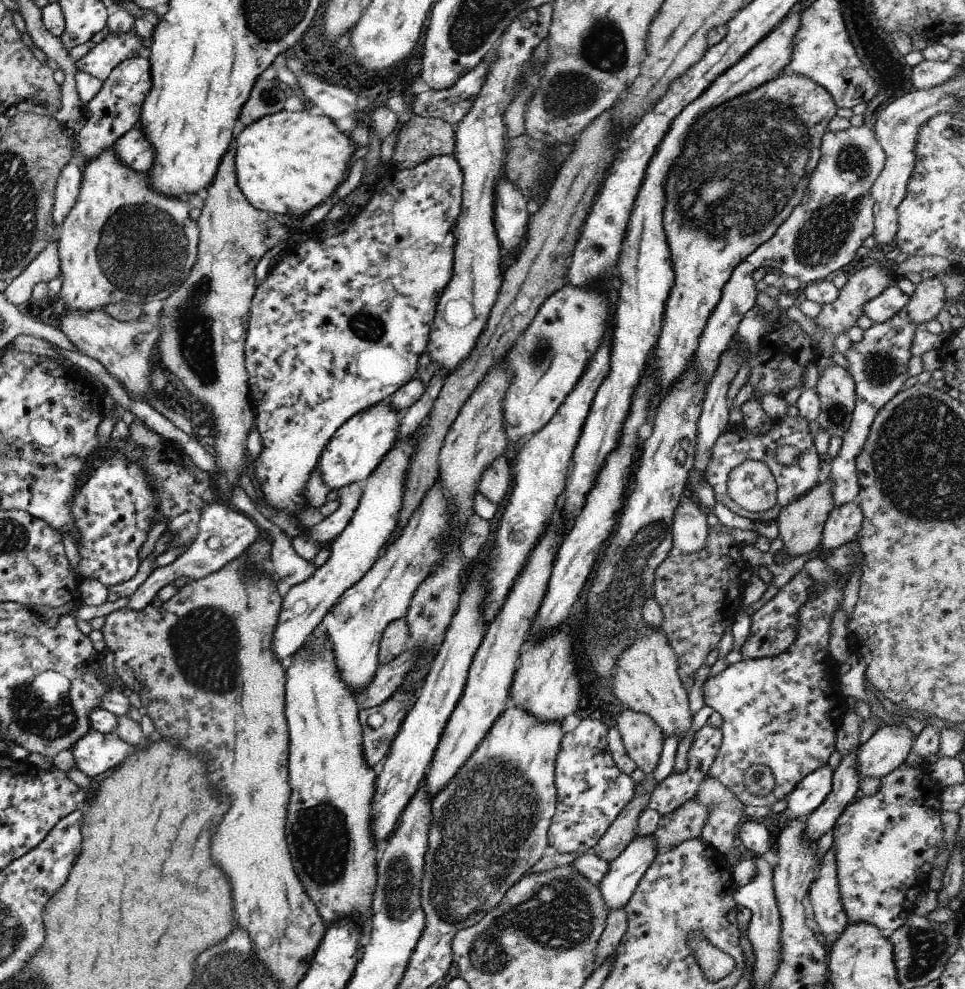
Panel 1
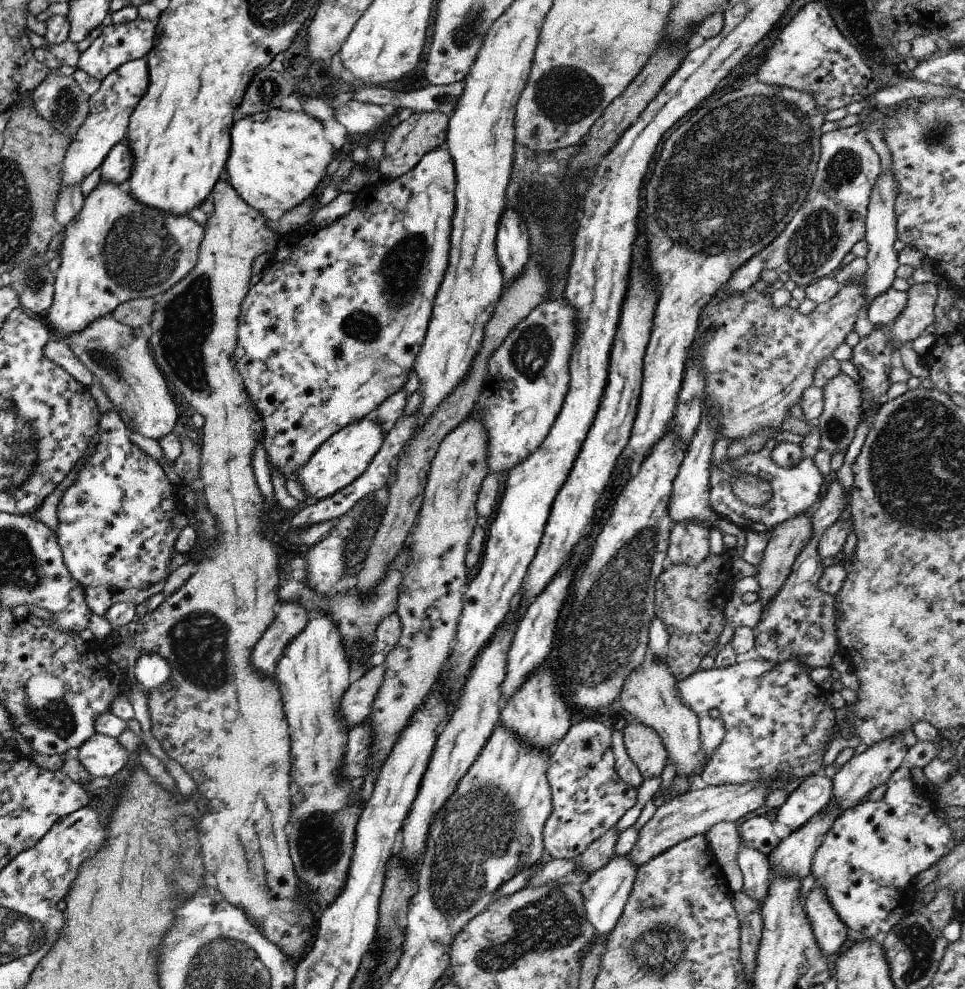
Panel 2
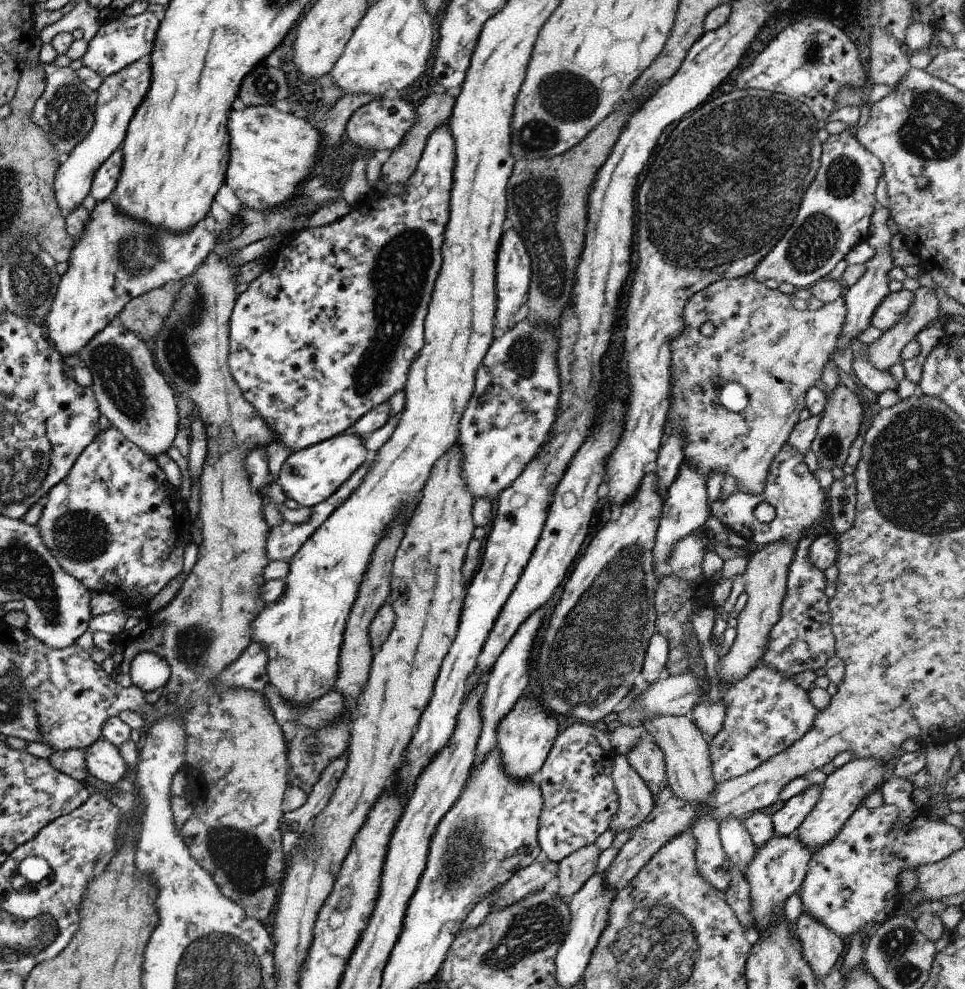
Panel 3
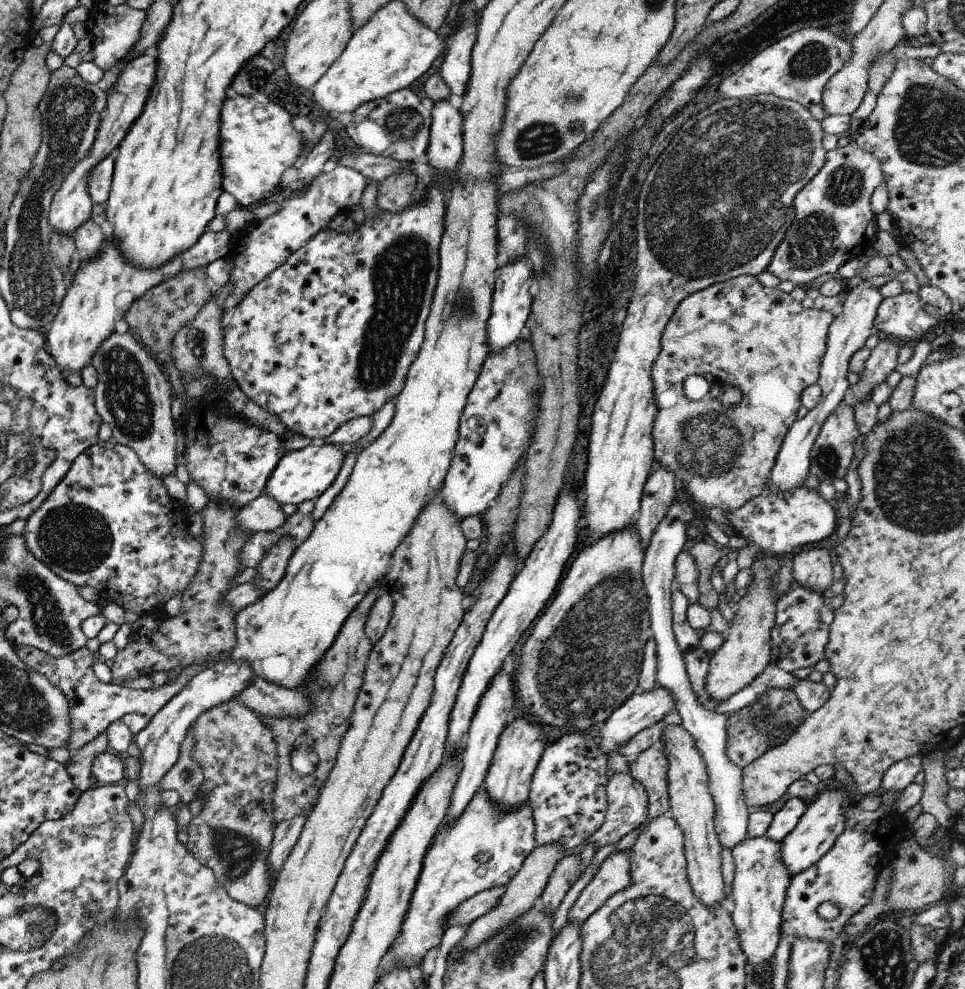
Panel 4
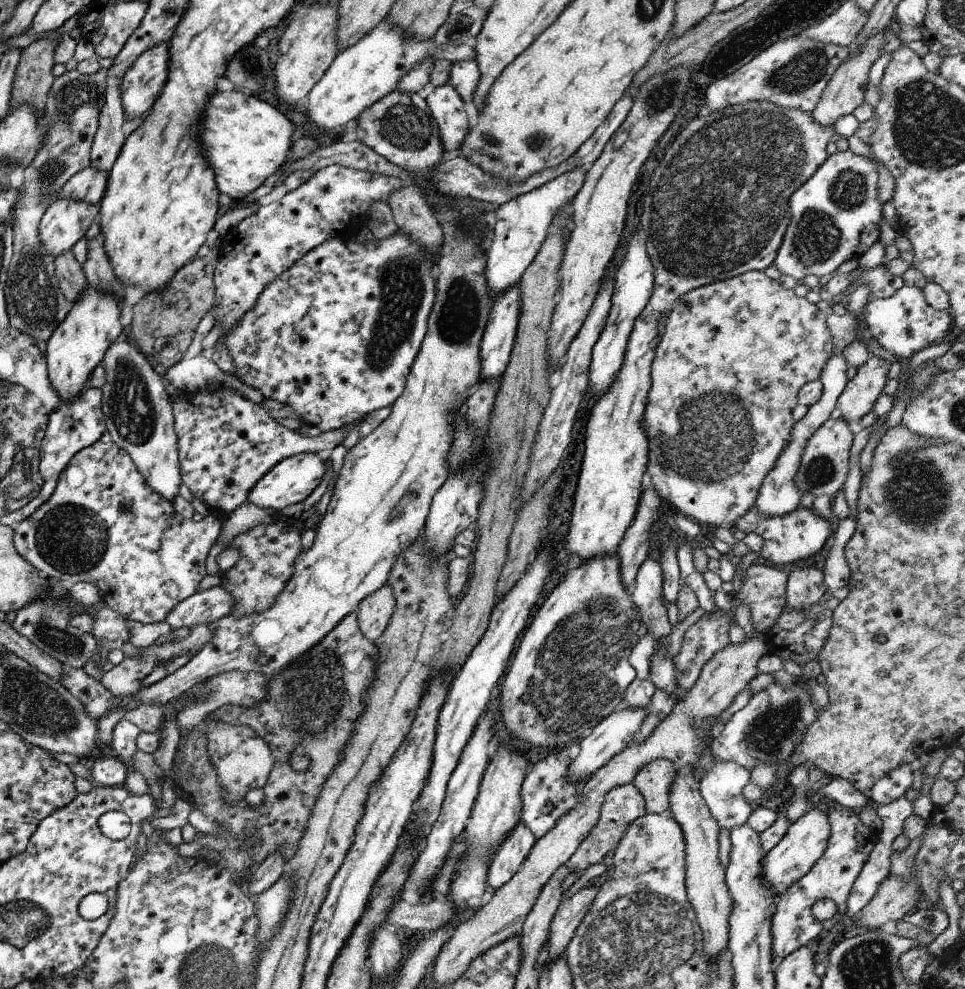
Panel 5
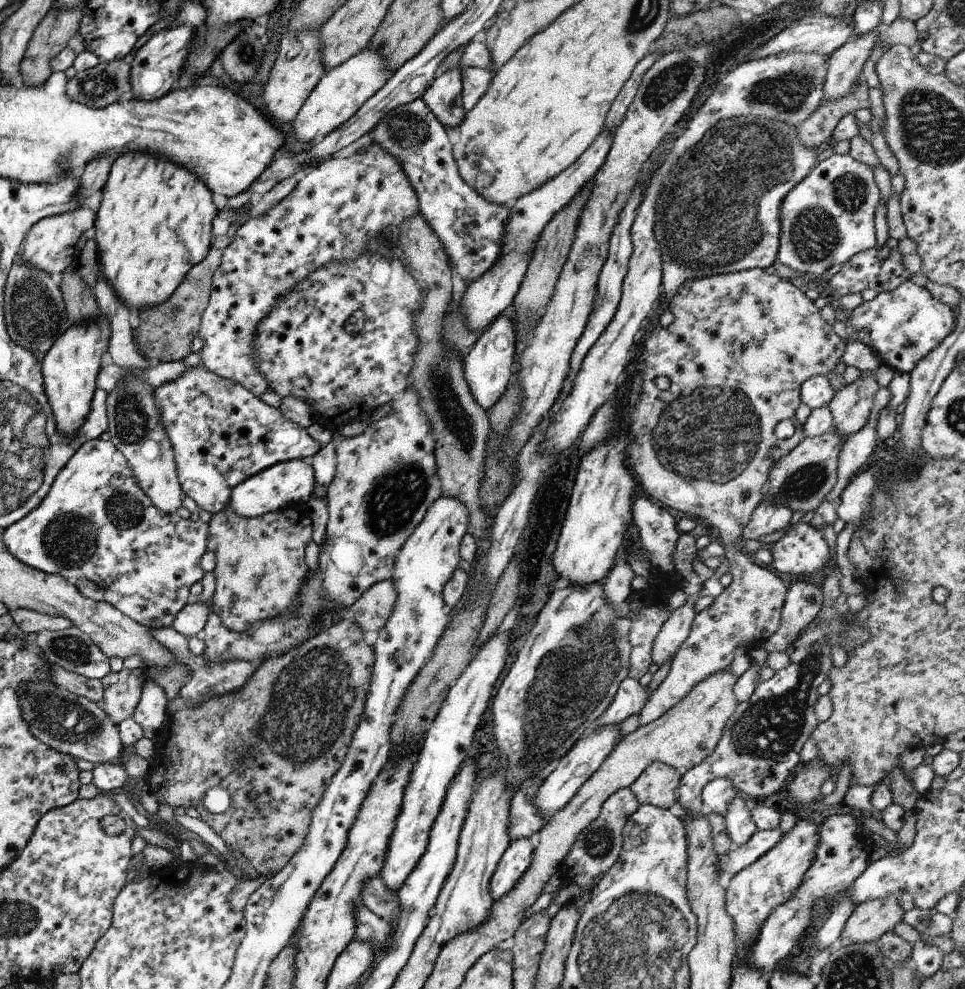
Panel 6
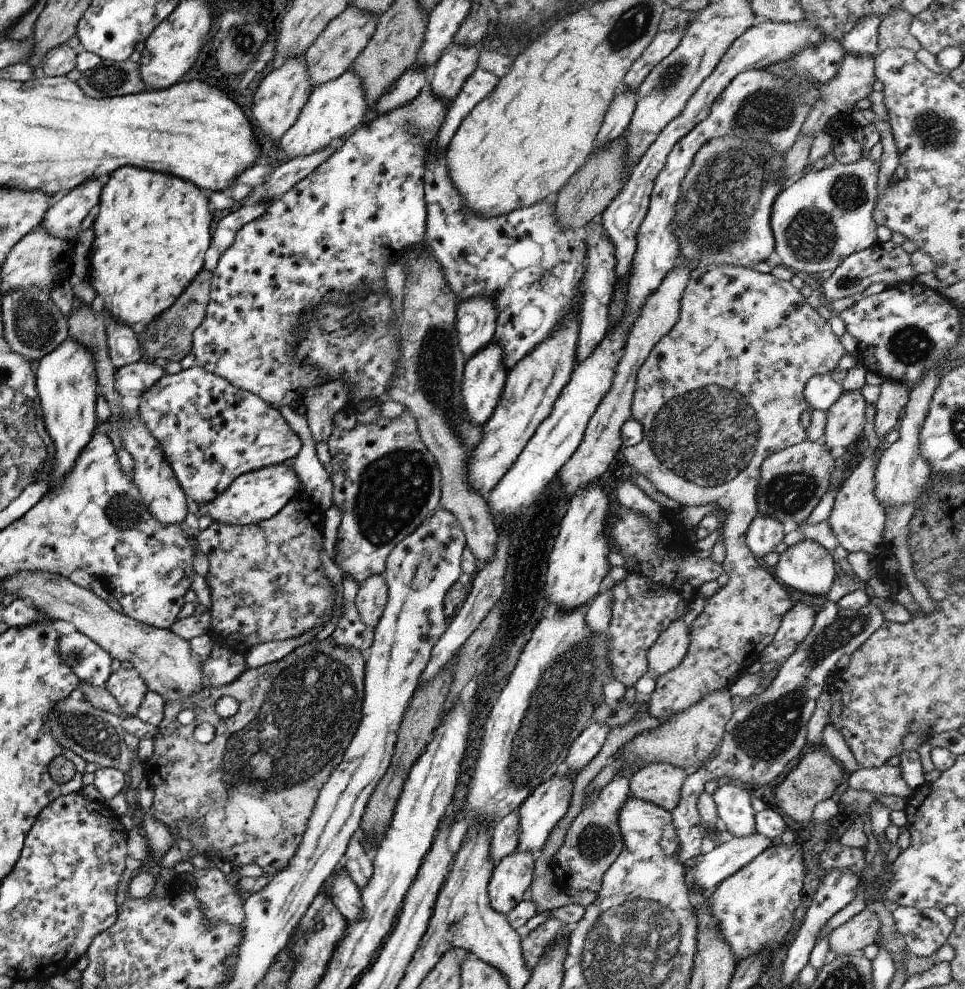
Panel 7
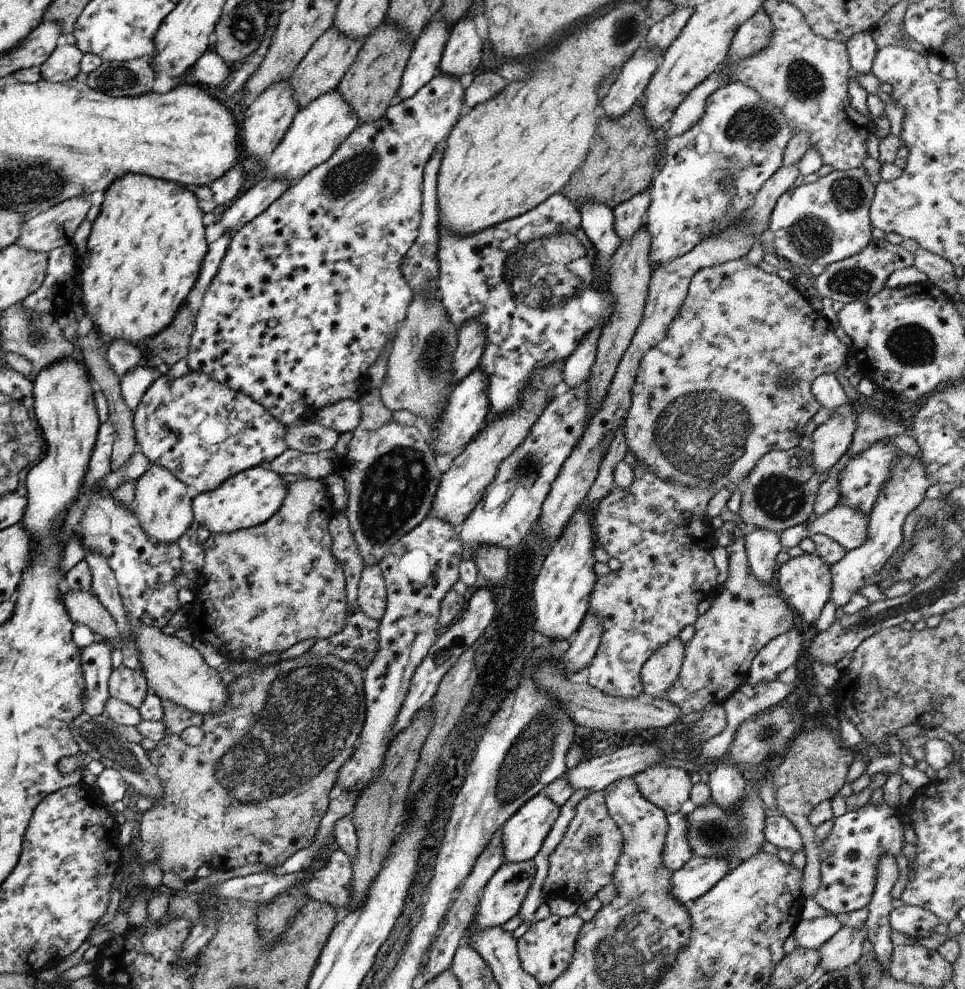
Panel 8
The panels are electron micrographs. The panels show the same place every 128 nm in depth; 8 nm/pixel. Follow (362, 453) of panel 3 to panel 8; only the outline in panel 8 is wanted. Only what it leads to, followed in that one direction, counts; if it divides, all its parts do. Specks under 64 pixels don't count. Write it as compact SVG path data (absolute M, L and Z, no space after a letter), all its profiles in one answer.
M261 465L251 467L225 479L216 489L192 498L192 515L199 526L205 526L210 534L246 529L269 520L277 512L285 498L286 486L280 474Z

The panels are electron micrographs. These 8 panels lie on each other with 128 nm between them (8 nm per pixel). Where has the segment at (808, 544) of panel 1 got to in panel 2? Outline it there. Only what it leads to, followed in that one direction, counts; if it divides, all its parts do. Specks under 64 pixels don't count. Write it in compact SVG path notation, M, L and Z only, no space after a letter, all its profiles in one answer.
M801 513L791 518L785 519L783 522L776 524L770 531L770 538L763 552L763 559L759 566L756 566L757 574L755 575L758 582L758 598L760 598L762 608L768 603L768 600L779 590L784 584L784 580L791 572L793 561L801 552L801 549L812 538L812 522L808 514Z

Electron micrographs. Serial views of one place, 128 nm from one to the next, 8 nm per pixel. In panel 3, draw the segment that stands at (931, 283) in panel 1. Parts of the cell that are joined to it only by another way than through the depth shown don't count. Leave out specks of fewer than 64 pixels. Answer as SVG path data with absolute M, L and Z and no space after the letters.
M919 285L912 293L914 297L907 312L868 345L867 357L873 368L888 370L895 361L901 360L901 348L939 315L938 300L933 290Z

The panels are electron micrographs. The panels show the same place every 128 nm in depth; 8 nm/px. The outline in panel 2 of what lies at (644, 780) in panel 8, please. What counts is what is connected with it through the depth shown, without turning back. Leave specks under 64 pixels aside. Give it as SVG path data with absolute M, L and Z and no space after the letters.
M629 722L622 728L622 741L642 780L655 778L668 763L659 735L643 723Z

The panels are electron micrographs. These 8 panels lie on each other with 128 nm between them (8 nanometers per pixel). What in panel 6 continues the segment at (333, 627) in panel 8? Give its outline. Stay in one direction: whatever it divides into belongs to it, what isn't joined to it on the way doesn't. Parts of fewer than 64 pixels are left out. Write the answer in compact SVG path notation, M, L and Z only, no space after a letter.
M307 504L285 507L281 511L248 519L239 517L229 507L212 514L208 522L206 550L214 554L216 563L212 570L215 588L209 602L222 626L230 631L243 632L255 622L276 618L277 615L290 615L298 607L296 594L300 591L304 578L309 575L304 550L311 538L311 519Z

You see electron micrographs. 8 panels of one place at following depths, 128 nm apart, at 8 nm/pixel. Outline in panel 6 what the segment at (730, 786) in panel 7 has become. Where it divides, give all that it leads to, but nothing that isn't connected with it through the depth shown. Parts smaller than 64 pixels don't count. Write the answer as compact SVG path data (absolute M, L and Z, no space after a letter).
M735 797L730 800L727 812L724 814L725 828L732 846L745 844L757 830L750 811L744 806L744 800Z

